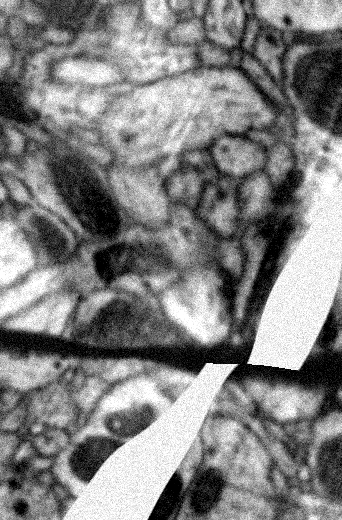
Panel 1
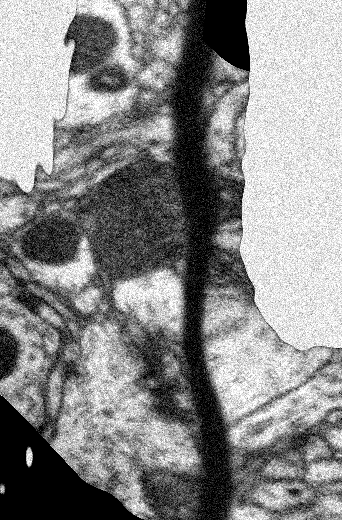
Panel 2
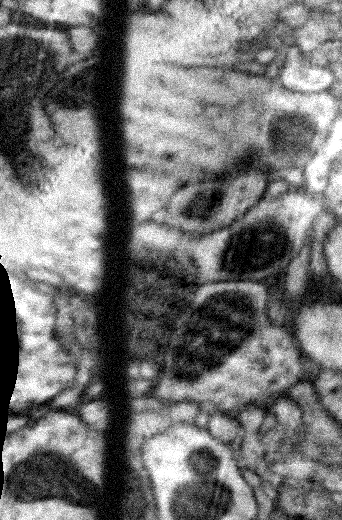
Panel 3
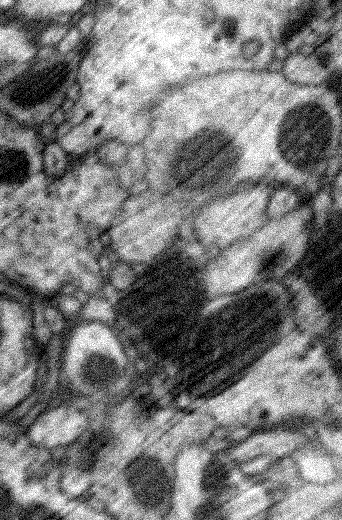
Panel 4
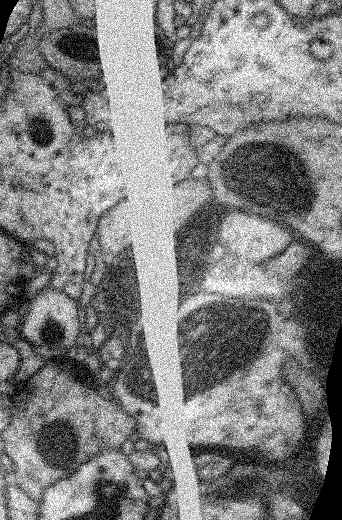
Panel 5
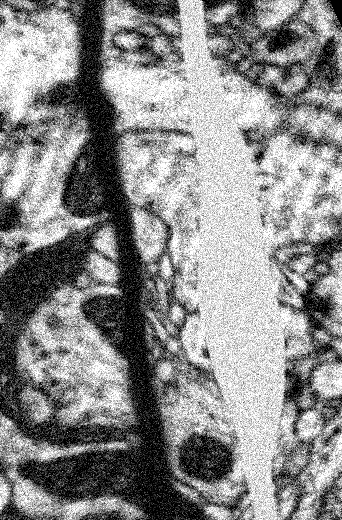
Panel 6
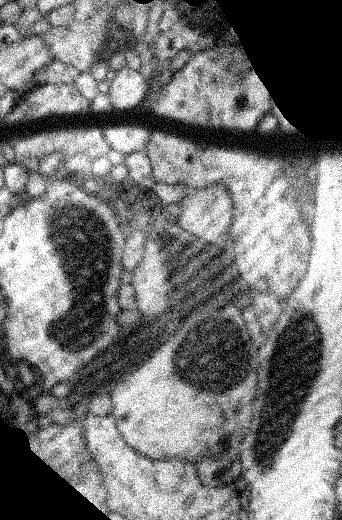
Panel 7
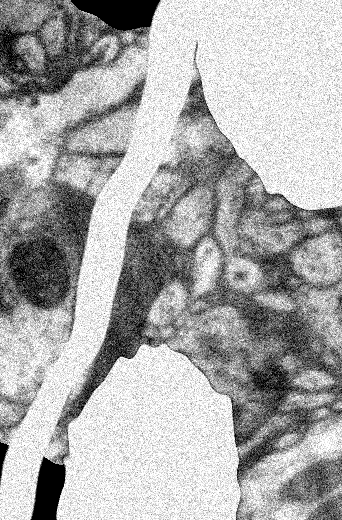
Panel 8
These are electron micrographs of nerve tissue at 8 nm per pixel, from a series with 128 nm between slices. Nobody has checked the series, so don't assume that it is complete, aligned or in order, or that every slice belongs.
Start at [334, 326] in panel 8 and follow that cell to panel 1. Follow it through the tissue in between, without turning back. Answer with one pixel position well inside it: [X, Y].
[226, 493]

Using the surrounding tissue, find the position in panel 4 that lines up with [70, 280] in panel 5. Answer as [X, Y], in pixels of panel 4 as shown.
[104, 310]

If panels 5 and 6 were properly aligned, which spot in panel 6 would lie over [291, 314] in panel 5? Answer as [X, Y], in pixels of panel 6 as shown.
[67, 303]

